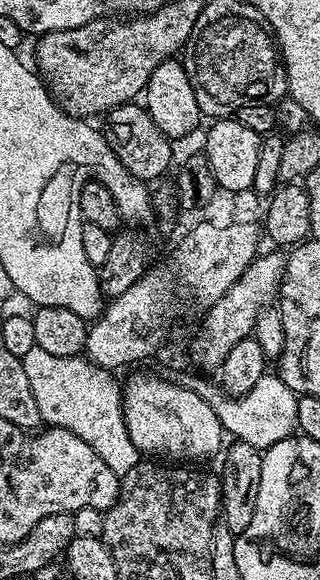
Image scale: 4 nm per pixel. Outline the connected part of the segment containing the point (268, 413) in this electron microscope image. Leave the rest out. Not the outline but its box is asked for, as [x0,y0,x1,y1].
[215,373,298,452]

